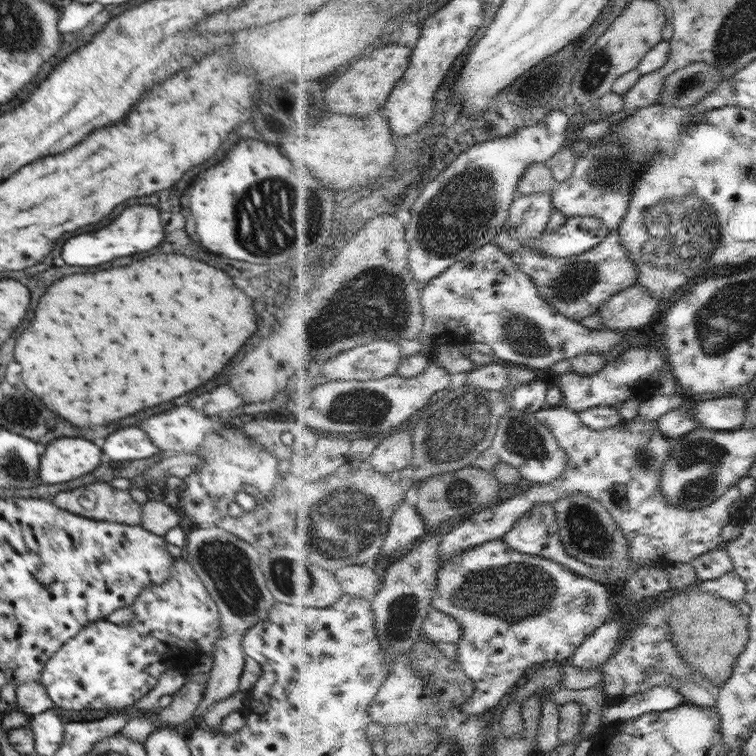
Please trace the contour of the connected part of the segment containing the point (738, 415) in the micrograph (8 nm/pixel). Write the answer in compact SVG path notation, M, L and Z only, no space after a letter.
M740 396L706 397L692 413L697 416L699 425L714 430L731 431L745 426L746 404Z

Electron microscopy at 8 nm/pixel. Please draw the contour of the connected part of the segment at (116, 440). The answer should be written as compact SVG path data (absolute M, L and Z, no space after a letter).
M122 428L106 436L102 452L112 460L132 461L164 453L140 428Z

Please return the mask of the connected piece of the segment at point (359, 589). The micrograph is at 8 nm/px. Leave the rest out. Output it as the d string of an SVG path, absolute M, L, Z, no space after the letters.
M351 564L335 571L336 578L348 594L358 598L375 599L383 588L382 578L376 570L361 564Z

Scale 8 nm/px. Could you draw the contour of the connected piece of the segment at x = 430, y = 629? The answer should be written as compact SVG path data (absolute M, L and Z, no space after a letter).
M436 607L431 608L424 622L423 632L432 641L456 645L459 645L464 637L460 622Z

